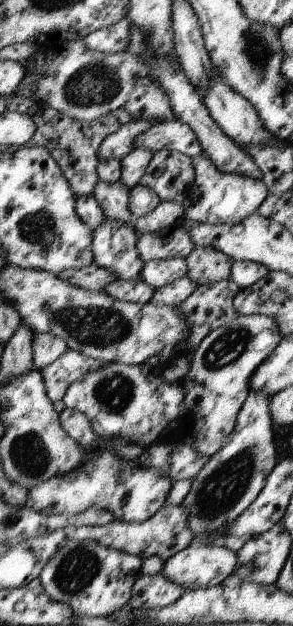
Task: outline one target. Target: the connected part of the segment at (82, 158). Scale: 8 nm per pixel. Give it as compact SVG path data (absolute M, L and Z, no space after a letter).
M34 100L34 116L40 116L40 110L36 110L38 108L45 109L45 124L39 124L36 118L36 130L29 140L29 146L43 148L51 159L59 163L62 176L74 196L92 195L93 188L98 182L95 171L98 147L109 134L119 129L119 122L108 113L95 121L83 124L65 114L57 113L57 110L51 109L43 101Z

